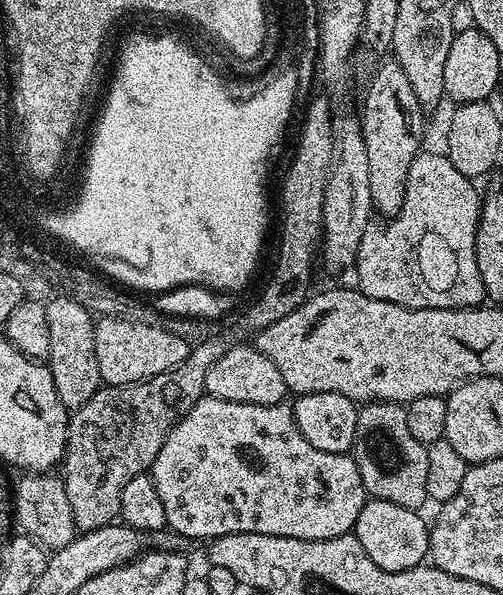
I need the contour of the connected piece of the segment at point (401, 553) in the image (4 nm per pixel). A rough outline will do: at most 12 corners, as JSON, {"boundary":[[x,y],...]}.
{"boundary":[[369,498],[354,528],[387,571],[421,566],[430,527],[419,510]]}

